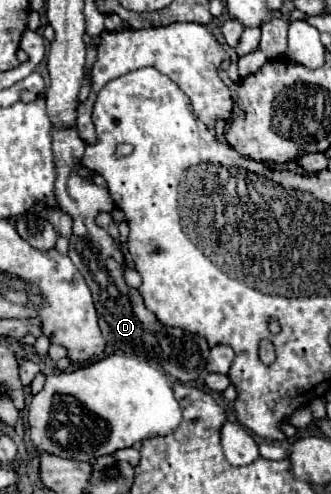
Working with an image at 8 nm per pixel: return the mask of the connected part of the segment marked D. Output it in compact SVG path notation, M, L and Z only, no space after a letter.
M53 128L53 152L55 152L55 162L57 162L57 174L59 174L55 182L55 194L57 194L59 208L73 218L69 258L73 260L75 268L83 274L87 286L91 288L95 310L99 316L101 334L105 336L107 346L123 350L137 358L155 362L179 382L191 382L205 370L205 362L209 356L207 340L197 334L187 334L181 328L171 328L171 326L161 324L151 312L147 312L141 294L125 284L123 254L115 248L107 230L95 224L95 214L101 210L112 212L115 204L107 188L95 186L91 180L85 180L77 174L75 164L77 160L83 158L83 150L85 150L85 144L79 138L75 128L69 128L69 130Z

